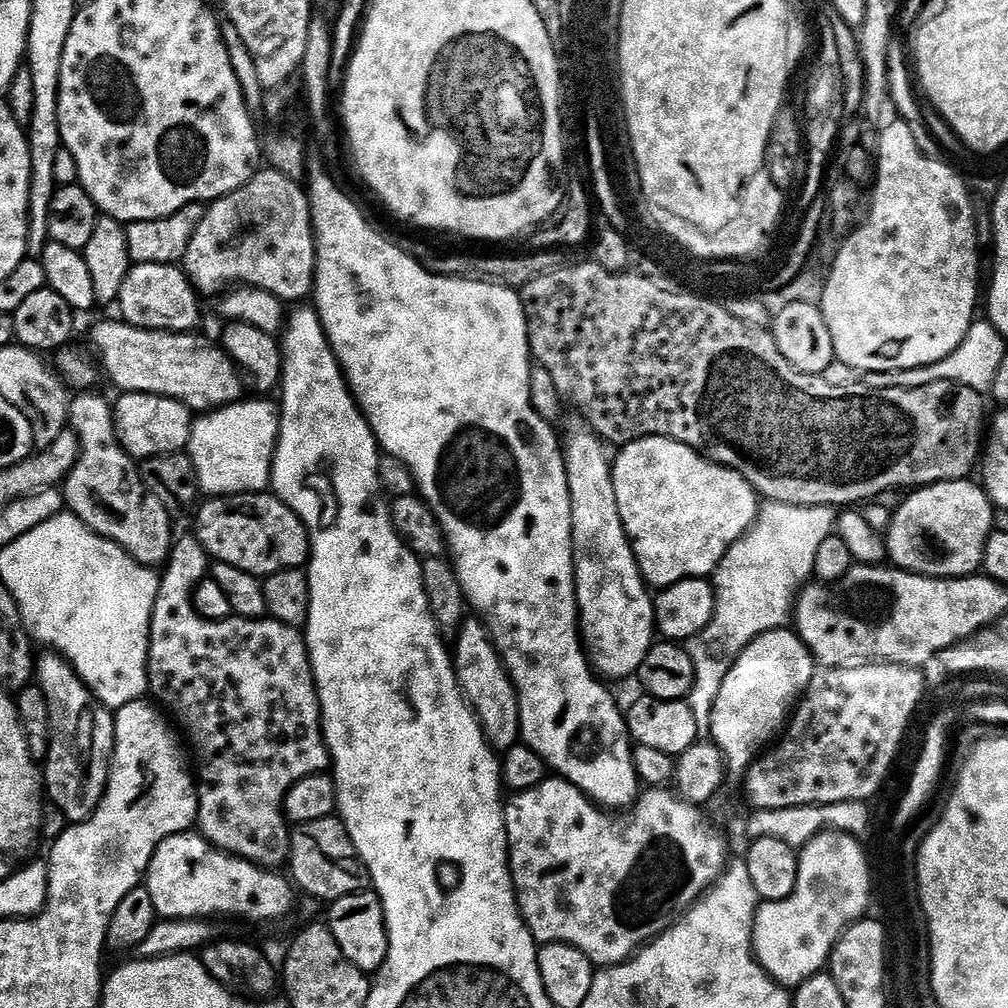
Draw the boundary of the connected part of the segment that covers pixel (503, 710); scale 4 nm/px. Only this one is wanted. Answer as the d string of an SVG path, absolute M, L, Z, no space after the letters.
M479 618L465 619L454 643L456 677L464 696L475 710L489 744L497 753L509 752L513 746L521 743L520 699L487 624Z

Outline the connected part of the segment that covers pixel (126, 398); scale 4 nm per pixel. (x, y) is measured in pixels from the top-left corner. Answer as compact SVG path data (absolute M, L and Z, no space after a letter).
M126 392L119 398L121 400L114 404L116 433L120 445L132 455L133 460L143 462L187 449L192 437L192 409L169 396L155 396L149 392Z

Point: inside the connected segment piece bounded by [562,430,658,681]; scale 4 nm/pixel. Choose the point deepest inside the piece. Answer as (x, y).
(617, 615)

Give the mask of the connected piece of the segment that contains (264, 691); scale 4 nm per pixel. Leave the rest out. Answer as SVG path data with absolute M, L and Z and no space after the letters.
M189 538L189 540L177 539L175 543L173 543L172 555L168 557L167 565L163 569L162 575L160 576L160 589L158 590L158 598L154 602L154 614L152 615L152 633L150 634L150 646L148 647L148 686L151 695L154 694L157 696L157 698L155 697L155 699L159 701L159 703L163 705L163 707L167 709L169 713L171 713L171 715L174 717L174 720L174 715L176 715L177 721L175 720L175 723L179 725L181 729L183 729L182 727L184 727L185 730L188 731L189 741L187 740L187 743L190 745L190 748L190 743L192 743L192 748L194 751L196 751L197 758L200 759L200 772L198 768L198 795L200 798L200 808L198 811L196 811L196 824L198 825L199 835L203 836L204 839L212 843L214 847L220 848L222 849L222 851L230 853L231 856L240 856L243 860L249 860L249 862L251 862L252 864L259 864L262 868L280 870L283 869L283 864L285 867L285 865L289 863L290 853L292 850L292 833L290 831L288 817L284 815L284 799L286 798L286 794L302 778L313 776L313 774L315 774L316 772L327 773L330 768L328 744L326 743L326 741L324 741L324 727L322 727L320 724L320 699L318 698L318 694L316 693L316 679L314 678L314 674L312 673L312 659L308 657L308 641L306 639L305 633L301 631L299 627L292 627L288 624L283 624L282 621L273 618L265 618L262 620L242 620L239 618L229 618L227 620L211 620L210 618L202 618L202 614L200 614L196 609L194 597L196 594L196 587L200 585L201 580L205 579L205 577L209 575L209 572L210 557L208 553L205 552L204 548L200 545L199 540L195 538Z

